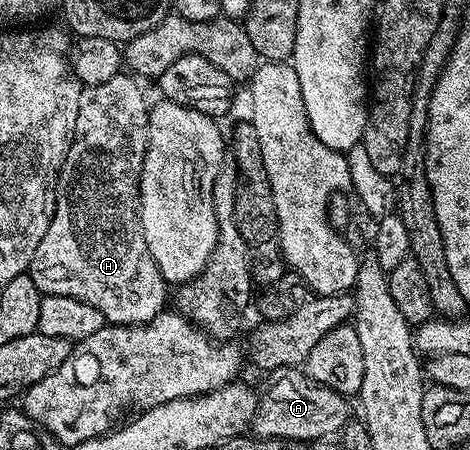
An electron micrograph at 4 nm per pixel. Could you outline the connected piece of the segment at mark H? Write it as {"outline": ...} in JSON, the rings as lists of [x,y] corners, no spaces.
{"outline":[[[120,73],[109,81],[82,90],[73,139],[55,184],[57,208],[27,272],[42,296],[75,297],[101,311],[110,324],[123,327],[144,325],[167,307],[167,284],[147,249],[141,228],[141,162],[145,160],[150,104],[145,103],[145,95],[136,82],[140,83],[132,74]]]}

